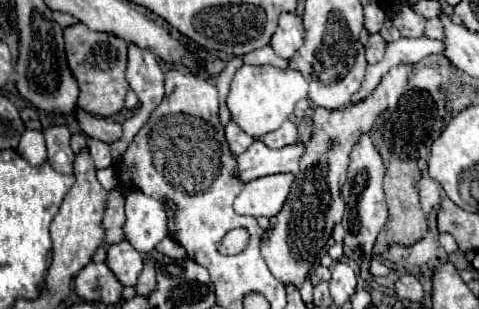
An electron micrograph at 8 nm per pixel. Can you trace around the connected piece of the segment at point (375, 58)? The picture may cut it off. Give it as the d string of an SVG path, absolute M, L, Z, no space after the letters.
M372 34L368 38L368 44L366 44L366 60L368 64L376 64L384 58L384 50L386 50L386 42L380 34Z

